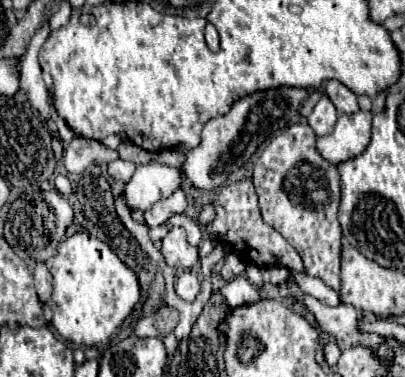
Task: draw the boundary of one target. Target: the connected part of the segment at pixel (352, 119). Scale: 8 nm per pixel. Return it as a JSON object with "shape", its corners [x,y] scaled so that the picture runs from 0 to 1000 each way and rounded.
{"shape":[[[889,292],[879,302],[840,302],[825,350],[785,366],[785,403],[820,435],[844,435],[864,419],[879,419],[914,377],[914,334],[914,297]]]}

